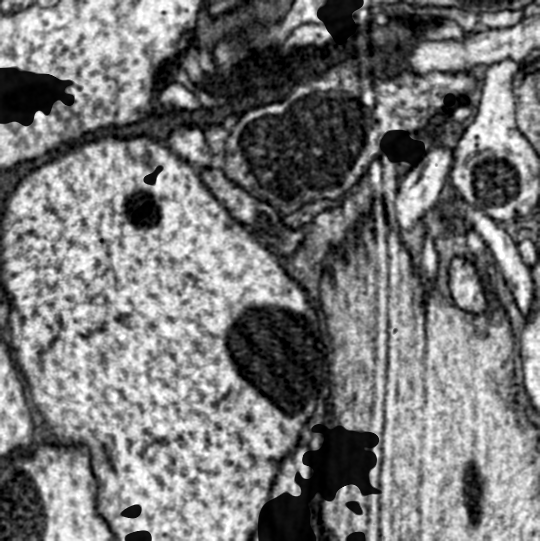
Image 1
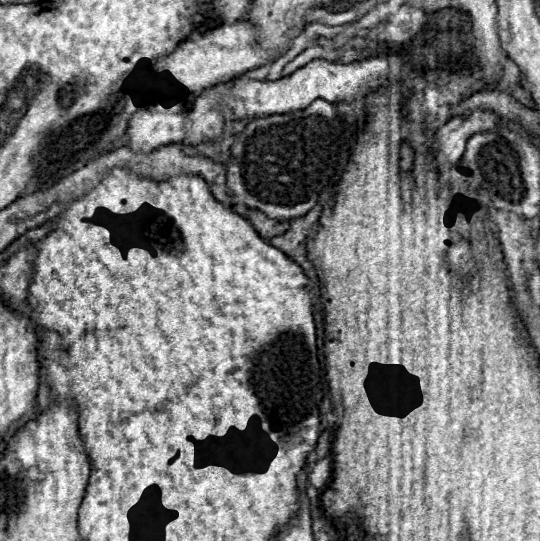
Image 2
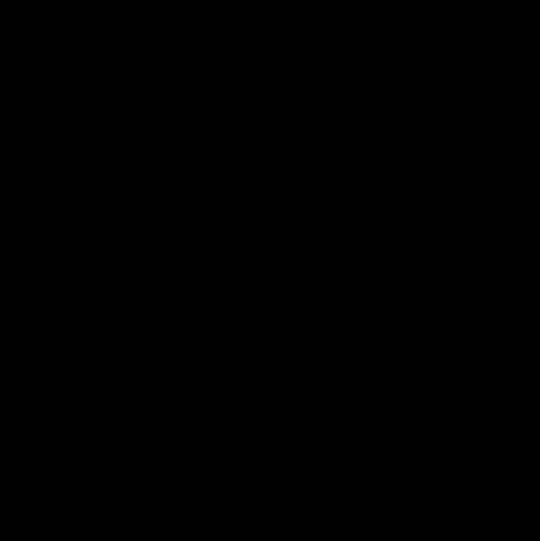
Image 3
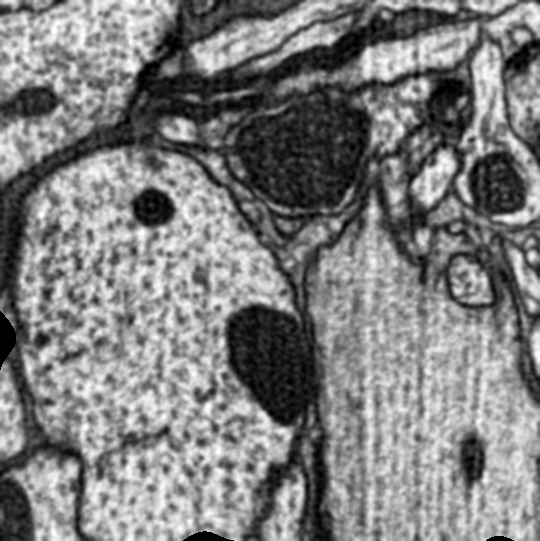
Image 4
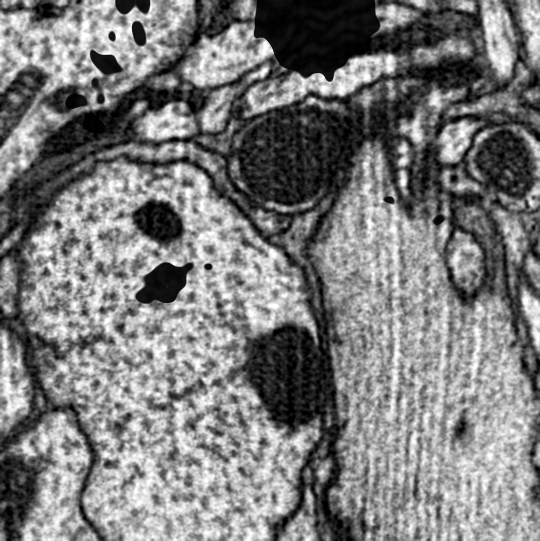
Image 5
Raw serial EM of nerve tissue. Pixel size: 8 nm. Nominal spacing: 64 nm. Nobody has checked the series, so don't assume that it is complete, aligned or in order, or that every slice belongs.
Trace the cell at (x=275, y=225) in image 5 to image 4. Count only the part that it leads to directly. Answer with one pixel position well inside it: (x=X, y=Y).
(x=286, y=226)

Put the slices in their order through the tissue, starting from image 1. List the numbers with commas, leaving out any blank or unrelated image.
1, 4, 5, 2

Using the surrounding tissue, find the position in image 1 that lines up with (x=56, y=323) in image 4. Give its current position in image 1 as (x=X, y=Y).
(x=51, y=300)

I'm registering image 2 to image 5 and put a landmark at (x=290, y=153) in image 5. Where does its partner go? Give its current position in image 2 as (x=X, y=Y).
(x=293, y=155)

